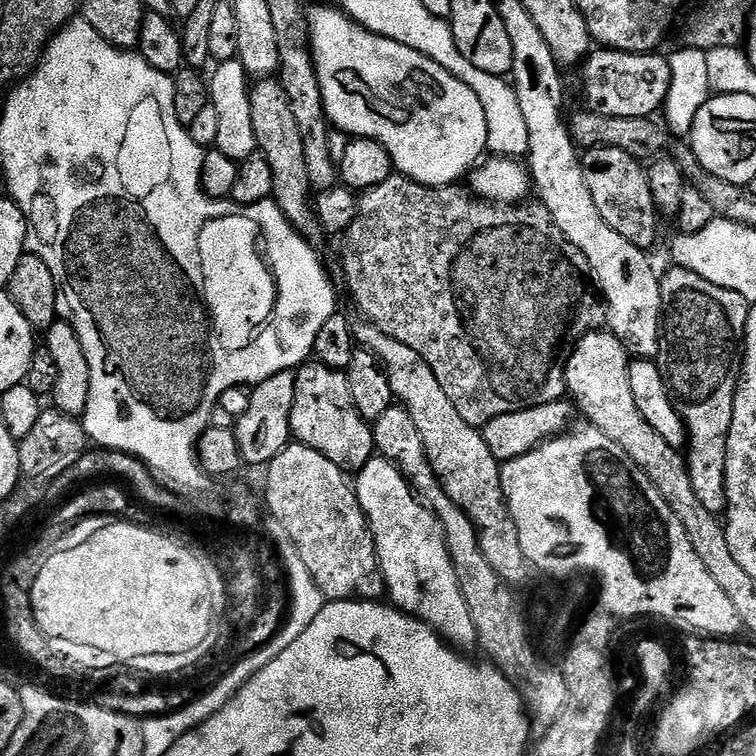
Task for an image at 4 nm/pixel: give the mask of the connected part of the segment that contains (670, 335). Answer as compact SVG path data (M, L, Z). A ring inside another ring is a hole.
M675 266L669 269L668 273L660 276L662 327L660 350L654 359L660 366L664 385L668 387L668 394L672 397L672 405L678 410L680 419L684 421L688 431L686 459L690 483L694 485L694 494L698 494L698 499L702 501L702 506L706 506L706 510L724 514L728 511L726 438L730 430L730 422L734 418L736 383L740 380L742 345L750 304L738 294L734 294L734 290L714 286L714 282L706 282L706 278L698 278L698 274L690 270Z

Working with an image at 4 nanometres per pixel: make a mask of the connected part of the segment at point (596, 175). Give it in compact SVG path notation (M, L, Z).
M614 146L587 149L580 157L580 165L582 178L586 178L594 206L598 206L598 214L606 218L606 226L610 226L610 230L618 230L626 242L634 242L634 246L645 250L651 249L662 220L656 211L654 194L650 194L645 165L626 154L626 150L614 150Z

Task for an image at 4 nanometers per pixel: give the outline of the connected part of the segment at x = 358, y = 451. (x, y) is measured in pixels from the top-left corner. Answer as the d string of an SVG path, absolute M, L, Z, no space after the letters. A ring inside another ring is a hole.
M305 362L300 365L299 368L295 369L296 374L296 385L294 386L294 406L290 410L290 426L292 427L293 437L299 443L310 446L314 450L318 450L318 454L322 454L326 458L330 458L330 462L334 462L340 468L343 468L345 473L355 474L360 471L360 469L366 466L368 460L373 459L374 449L376 443L372 437L372 424L369 421L362 418L362 414L358 414L358 406L354 406L354 398L350 398L350 382L348 381L347 371L331 368L325 364L319 362Z

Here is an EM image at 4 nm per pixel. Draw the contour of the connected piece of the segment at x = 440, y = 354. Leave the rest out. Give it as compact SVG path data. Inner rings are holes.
M394 174L386 178L386 182L368 189L359 197L356 216L346 230L348 249L344 252L344 276L348 279L353 300L360 307L359 315L388 332L390 338L406 342L406 346L418 350L418 354L422 354L422 358L429 364L430 370L434 370L442 390L446 390L446 398L454 402L458 414L462 414L462 418L466 418L470 426L478 429L483 429L485 424L502 414L565 399L568 383L564 381L564 365L568 363L569 353L566 349L570 341L583 336L585 332L603 329L606 324L606 308L591 273L590 262L586 262L586 254L582 254L578 246L571 244L562 230L558 230L554 218L550 218L543 204L528 203L498 204L471 191L463 192L460 186L431 188L414 182L408 176Z

